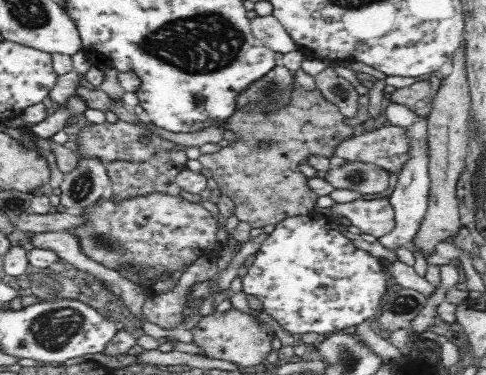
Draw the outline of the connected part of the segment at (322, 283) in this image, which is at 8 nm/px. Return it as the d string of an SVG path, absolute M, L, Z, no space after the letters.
M311 212L308 215L297 215L289 217L280 221L275 225L275 229L272 233L268 234L268 237L262 242L260 249L255 253L256 259L252 265L248 268L246 275L242 278L243 291L248 295L256 295L256 297L262 302L262 310L266 315L270 315L272 319L275 319L291 334L299 333L325 333L325 335L336 333L337 331L348 331L354 329L359 323L370 319L378 309L380 300L390 290L386 288L386 279L388 278L385 274L381 264L380 258L372 256L365 250L356 248L352 240L344 236L339 227L332 229L326 222L326 218L323 214L317 212Z

